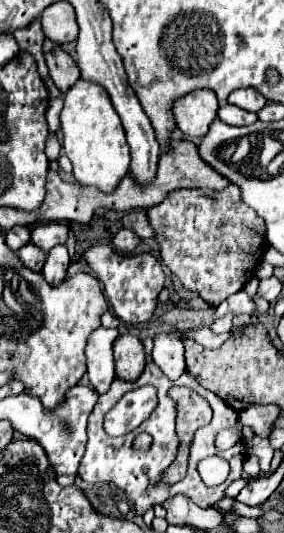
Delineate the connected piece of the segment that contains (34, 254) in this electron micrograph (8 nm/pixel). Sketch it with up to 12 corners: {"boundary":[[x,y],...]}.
{"boundary":[[33,243],[17,251],[23,265],[43,269],[45,253]]}

